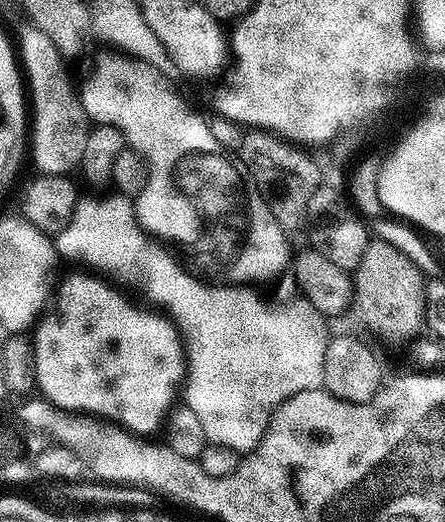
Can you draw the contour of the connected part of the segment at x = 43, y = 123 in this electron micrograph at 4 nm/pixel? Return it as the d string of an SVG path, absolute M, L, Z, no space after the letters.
M24 23L19 29L17 57L29 90L31 157L40 174L70 174L70 169L80 168L89 132L89 118L80 94L71 86L71 77L63 66L66 65L65 58L57 51L53 39L30 23Z

